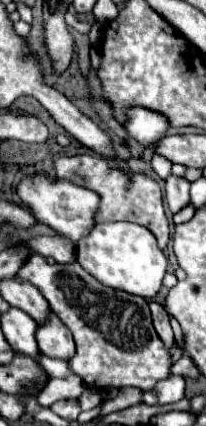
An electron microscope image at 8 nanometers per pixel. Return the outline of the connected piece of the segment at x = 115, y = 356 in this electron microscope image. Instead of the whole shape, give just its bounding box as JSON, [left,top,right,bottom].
[18,255,170,391]

